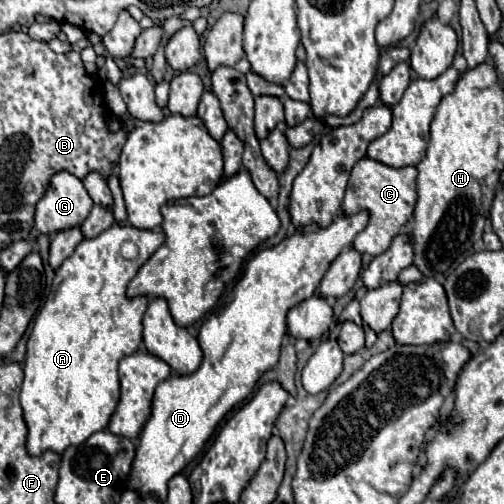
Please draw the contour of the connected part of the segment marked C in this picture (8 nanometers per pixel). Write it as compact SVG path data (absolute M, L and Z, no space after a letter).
M371 158L359 160L351 170L351 178L349 178L345 198L341 204L341 210L347 216L357 214L361 210L369 212L367 228L359 232L359 236L355 236L353 248L359 254L369 254L369 256L379 256L381 252L385 252L391 240L399 232L403 232L405 224L411 220L415 202L417 202L417 168L413 166L389 168Z

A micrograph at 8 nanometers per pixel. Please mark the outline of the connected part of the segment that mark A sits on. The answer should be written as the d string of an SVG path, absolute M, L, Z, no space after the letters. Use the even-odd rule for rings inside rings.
M113 224L109 230L93 240L83 240L75 252L55 272L51 294L45 300L33 330L27 340L27 356L23 366L23 386L19 402L23 408L23 420L27 424L27 452L39 456L47 450L61 454L71 444L81 444L87 436L105 430L111 412L119 402L119 360L131 356L141 346L141 320L147 310L147 298L127 298L125 290L129 280L137 274L139 266L165 242L163 232L139 230L133 226Z

